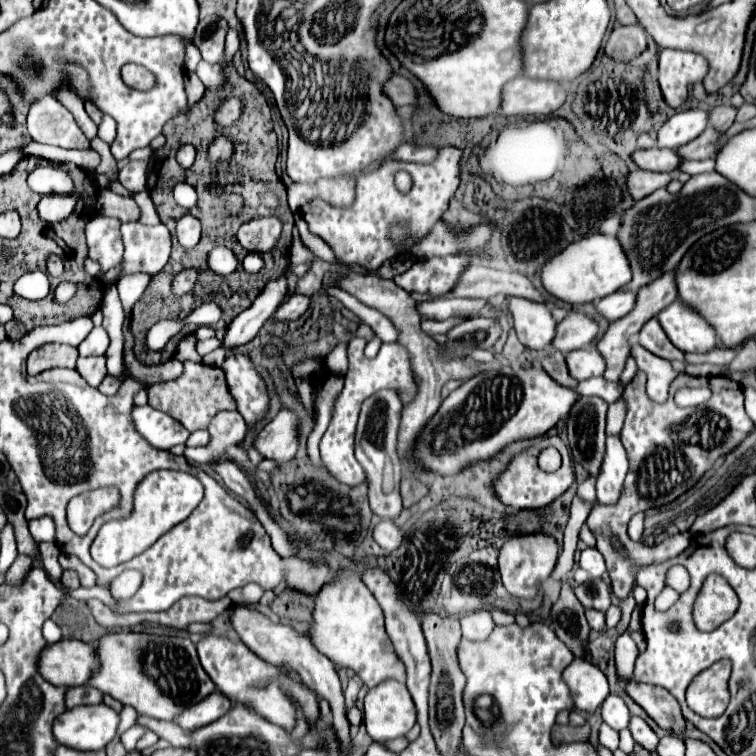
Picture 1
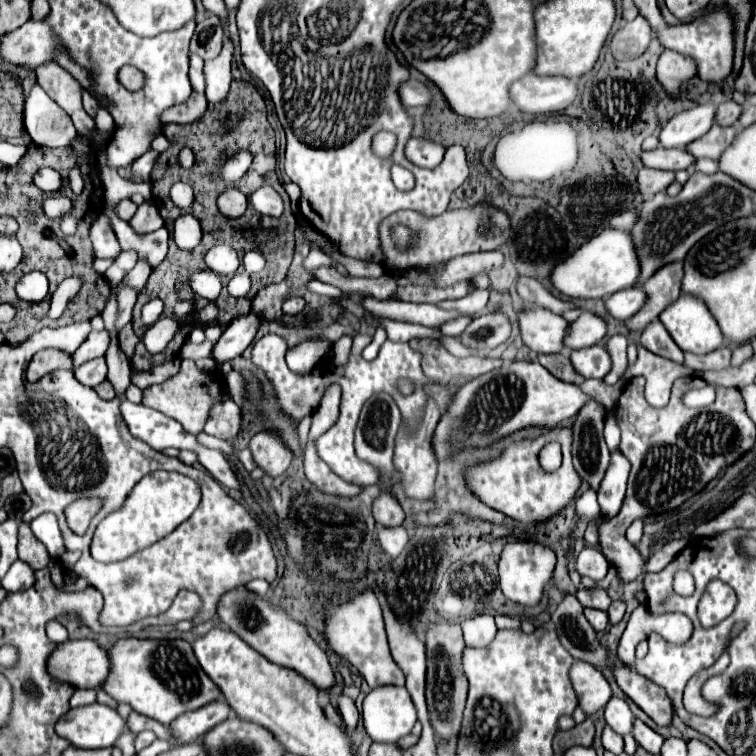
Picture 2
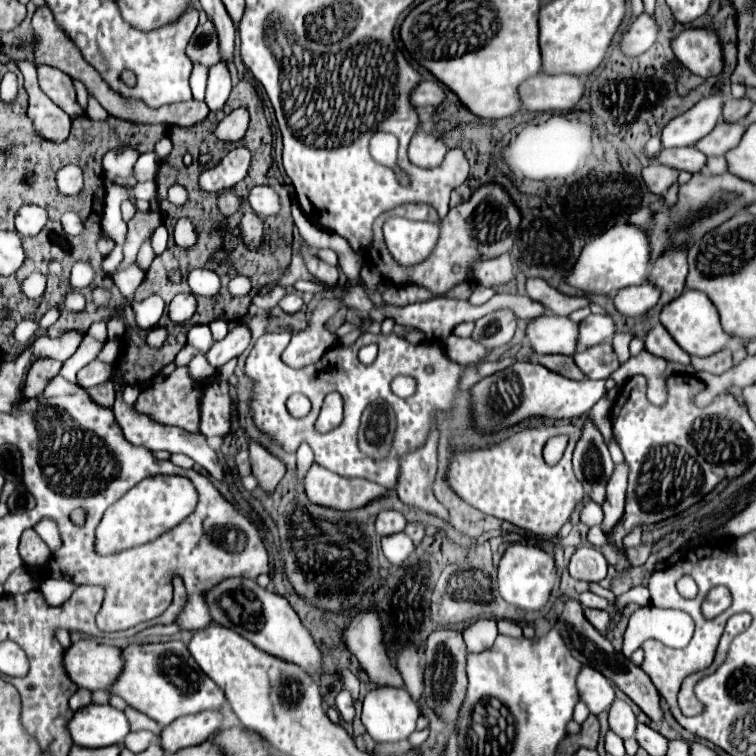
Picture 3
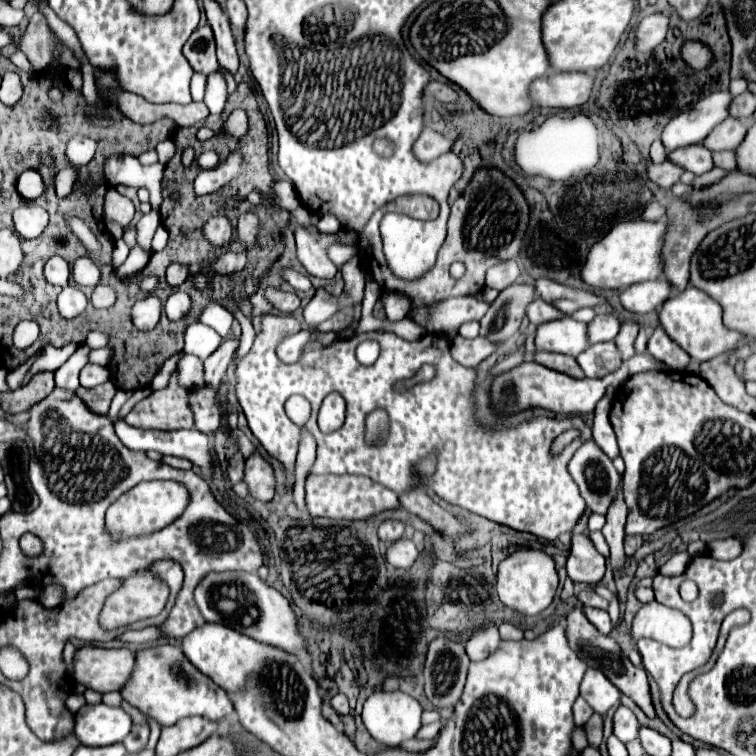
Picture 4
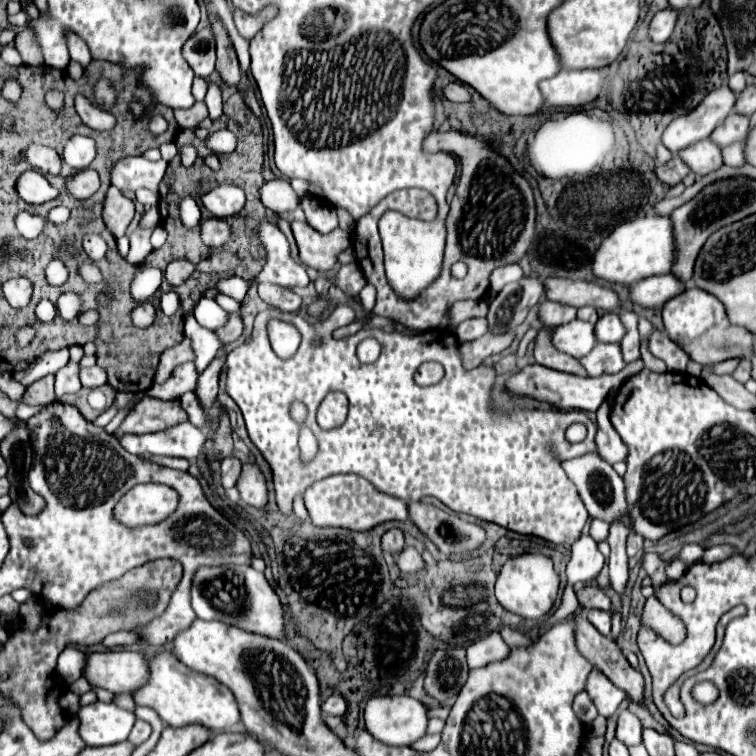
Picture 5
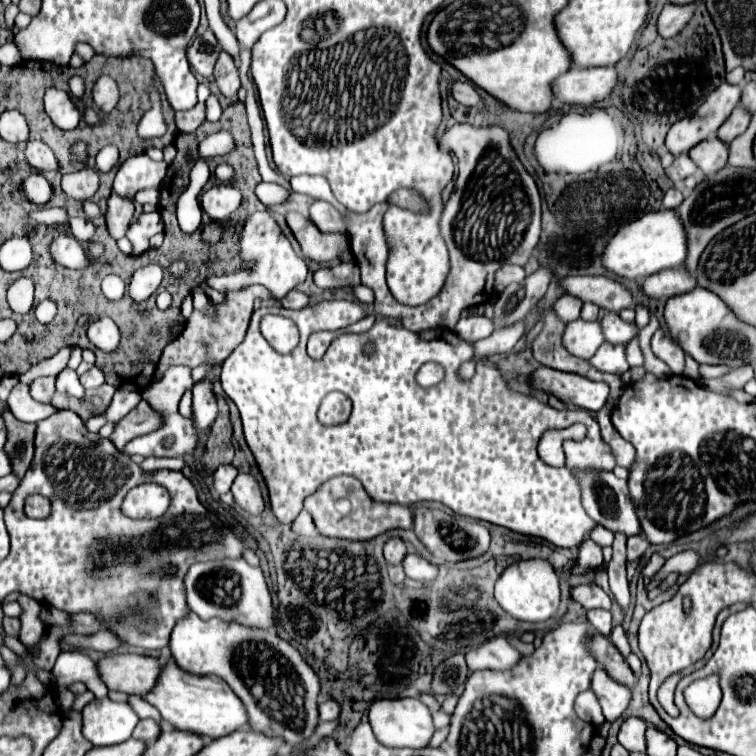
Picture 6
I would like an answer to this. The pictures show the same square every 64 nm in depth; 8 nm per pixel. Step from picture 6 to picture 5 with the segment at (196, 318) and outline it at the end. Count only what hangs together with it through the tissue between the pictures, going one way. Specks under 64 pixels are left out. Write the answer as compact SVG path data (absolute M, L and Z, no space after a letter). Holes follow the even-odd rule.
M230 314L230 322L224 328L216 330L216 334L220 336L220 340L222 340L224 346L232 344L236 338L240 338L242 332L244 332L244 324L242 324L242 320L236 320L234 314ZM184 338L178 346L174 348L168 348L162 358L160 358L160 366L156 370L156 376L154 376L154 382L156 384L162 384L168 380L168 376L172 374L172 370L178 366L178 364L184 364L188 360L194 360L194 354L190 350L190 340Z

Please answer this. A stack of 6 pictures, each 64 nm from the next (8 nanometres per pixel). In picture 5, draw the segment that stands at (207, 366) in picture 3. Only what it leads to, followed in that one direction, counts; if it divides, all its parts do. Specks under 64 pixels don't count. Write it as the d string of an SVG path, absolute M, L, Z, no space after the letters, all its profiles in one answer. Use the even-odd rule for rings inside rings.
M186 362L174 368L172 376L164 384L156 384L150 394L156 398L180 398L188 390L196 390L198 370L194 362Z

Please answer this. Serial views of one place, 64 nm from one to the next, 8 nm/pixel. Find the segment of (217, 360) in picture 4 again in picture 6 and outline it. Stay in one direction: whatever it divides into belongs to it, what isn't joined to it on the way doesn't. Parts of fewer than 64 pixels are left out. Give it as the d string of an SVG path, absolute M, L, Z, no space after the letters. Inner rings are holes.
M208 378L200 380L192 388L194 392L194 426L198 430L208 430L216 420L216 396L212 390L212 382Z

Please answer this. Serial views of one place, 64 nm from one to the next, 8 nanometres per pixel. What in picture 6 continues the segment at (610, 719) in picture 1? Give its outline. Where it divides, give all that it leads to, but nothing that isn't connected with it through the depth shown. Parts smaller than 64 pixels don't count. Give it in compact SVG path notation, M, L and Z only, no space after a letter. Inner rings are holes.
M630 716L622 722L620 732L618 732L618 742L628 750L628 752L644 752L646 750L646 724L644 720Z

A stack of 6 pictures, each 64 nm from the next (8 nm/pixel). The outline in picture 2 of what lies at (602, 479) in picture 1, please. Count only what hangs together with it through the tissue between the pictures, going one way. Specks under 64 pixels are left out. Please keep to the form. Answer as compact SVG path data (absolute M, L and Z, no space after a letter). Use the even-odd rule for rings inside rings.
M620 450L610 452L610 464L600 482L600 492L598 492L598 502L606 516L614 516L620 510L626 492L628 472L630 472L630 462L626 460L626 456Z

